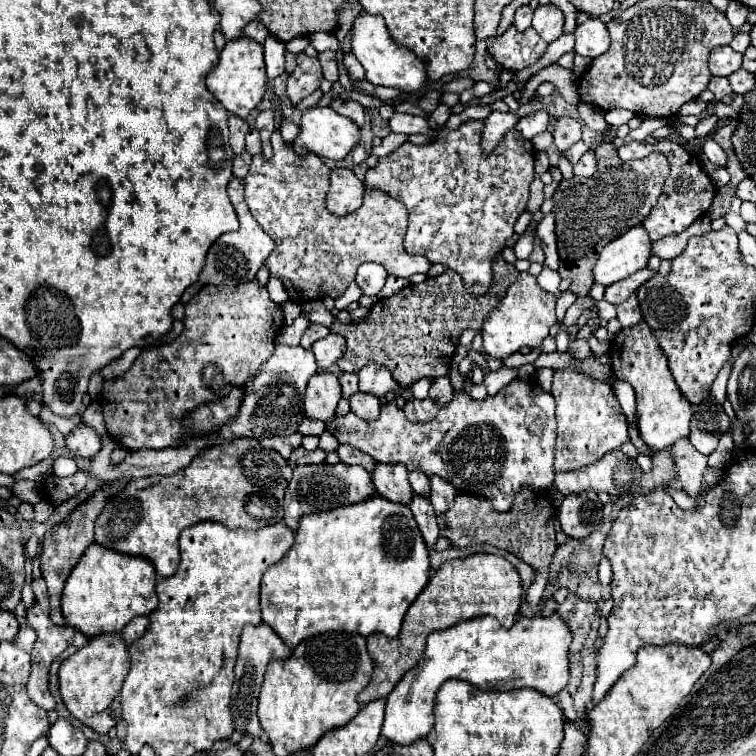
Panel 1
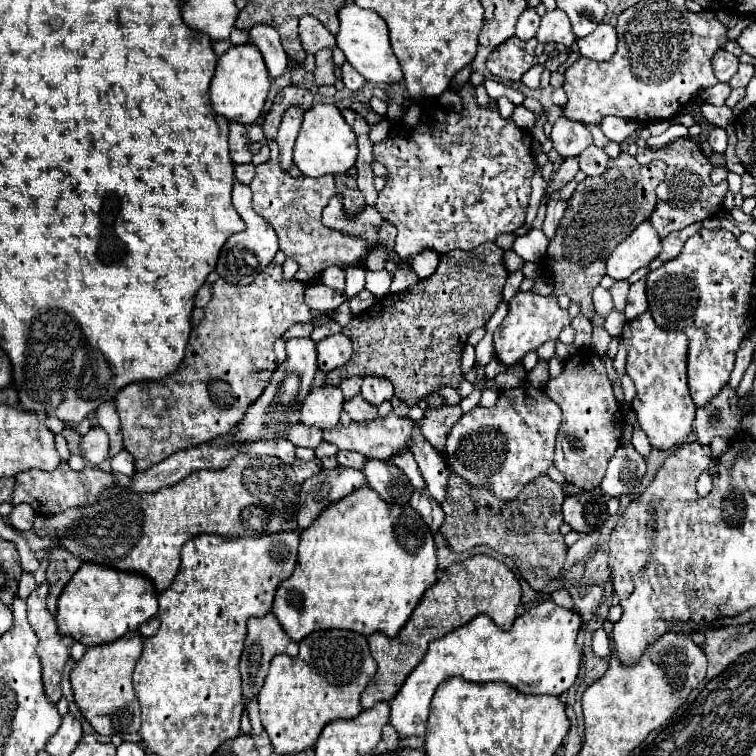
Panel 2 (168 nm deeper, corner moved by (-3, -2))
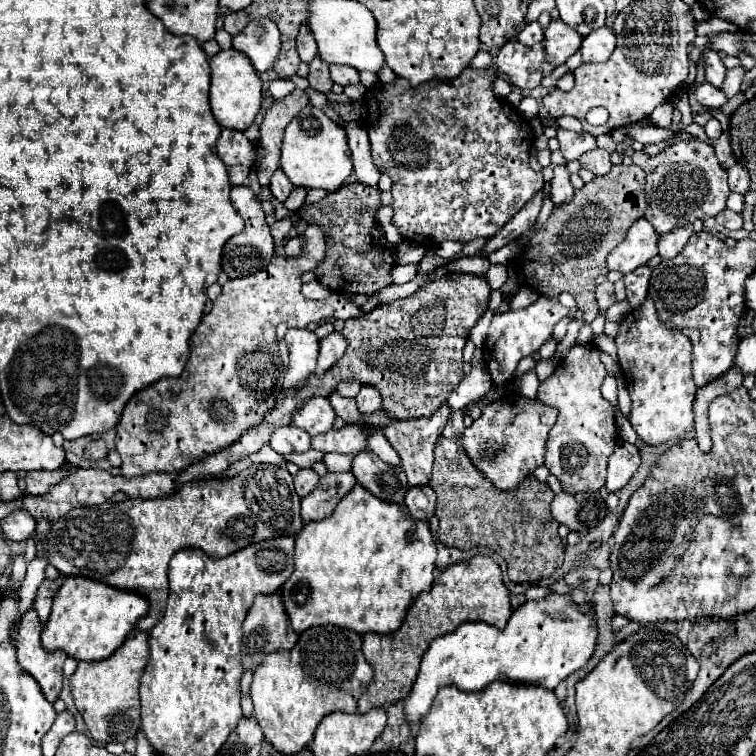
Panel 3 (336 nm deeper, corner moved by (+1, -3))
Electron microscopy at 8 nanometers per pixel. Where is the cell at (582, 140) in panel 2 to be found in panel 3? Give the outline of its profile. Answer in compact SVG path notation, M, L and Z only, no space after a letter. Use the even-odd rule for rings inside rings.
M558 127L556 139L560 143L560 151L566 161L578 159L582 153L596 147L596 139L590 133L574 133L574 131L566 131Z

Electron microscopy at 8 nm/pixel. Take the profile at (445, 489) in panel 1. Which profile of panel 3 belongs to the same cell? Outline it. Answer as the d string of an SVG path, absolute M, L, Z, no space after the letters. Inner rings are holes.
M442 403L430 417L422 417L422 419L408 419L408 421L392 421L390 425L384 425L382 431L386 435L386 439L390 441L390 445L396 449L396 453L402 459L402 469L408 477L408 483L412 487L422 487L428 485L430 473L432 473L432 451L434 445L442 433L442 425L446 425L448 417L450 417L450 407L448 403Z

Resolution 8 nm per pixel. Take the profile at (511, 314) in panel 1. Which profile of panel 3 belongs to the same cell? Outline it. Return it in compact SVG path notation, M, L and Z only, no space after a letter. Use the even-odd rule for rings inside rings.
M540 297L536 303L524 309L508 309L502 315L494 315L488 337L484 343L484 363L490 371L494 385L504 385L516 377L516 367L522 357L534 355L550 337L554 325L568 315L568 309L558 301L558 297Z

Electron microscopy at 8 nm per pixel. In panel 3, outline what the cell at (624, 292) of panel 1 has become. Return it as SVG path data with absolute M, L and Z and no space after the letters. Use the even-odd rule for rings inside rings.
M604 281L602 285L598 285L596 287L596 299L598 299L600 309L608 309L612 303L616 303L616 299L614 299L614 283Z

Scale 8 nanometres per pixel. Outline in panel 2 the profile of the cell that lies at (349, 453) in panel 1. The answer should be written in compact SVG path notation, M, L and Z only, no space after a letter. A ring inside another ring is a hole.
M338 452L338 464L340 466L346 466L346 468L358 468L358 470L362 470L362 464L366 464L366 458L362 456L362 454L358 454L358 452Z

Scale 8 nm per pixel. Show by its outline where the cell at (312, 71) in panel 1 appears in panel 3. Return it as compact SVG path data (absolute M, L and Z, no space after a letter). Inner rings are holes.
M276 169L276 173L272 175L272 181L270 181L270 191L272 191L272 195L274 195L280 203L284 203L284 201L288 199L288 195L290 195L292 189L294 189L294 185L290 185L290 181L288 181L288 177L282 173L282 169Z

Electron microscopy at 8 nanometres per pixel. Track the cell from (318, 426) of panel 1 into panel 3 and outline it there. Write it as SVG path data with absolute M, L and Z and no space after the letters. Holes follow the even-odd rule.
M286 425L276 429L276 433L270 439L270 447L280 453L304 453L310 449L310 435L296 425Z

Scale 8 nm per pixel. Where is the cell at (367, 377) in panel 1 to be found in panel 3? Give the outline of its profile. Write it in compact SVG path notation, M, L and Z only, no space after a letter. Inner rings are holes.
M362 385L358 397L356 397L356 405L358 409L364 413L364 415L370 415L374 411L380 409L382 405L382 399L380 399L380 393L372 387L372 385Z

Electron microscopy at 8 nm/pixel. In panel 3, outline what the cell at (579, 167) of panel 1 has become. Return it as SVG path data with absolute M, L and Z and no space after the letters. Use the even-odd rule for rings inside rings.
M592 149L590 153L584 153L580 157L580 165L588 171L592 171L594 175L606 175L612 167L612 161L610 161L610 153L604 151L604 149Z

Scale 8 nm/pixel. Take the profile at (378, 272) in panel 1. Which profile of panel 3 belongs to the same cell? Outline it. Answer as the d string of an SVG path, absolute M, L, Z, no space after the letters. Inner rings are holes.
M410 263L410 265L396 265L392 269L392 281L394 283L406 283L410 279L414 279L414 275L418 273L418 263Z

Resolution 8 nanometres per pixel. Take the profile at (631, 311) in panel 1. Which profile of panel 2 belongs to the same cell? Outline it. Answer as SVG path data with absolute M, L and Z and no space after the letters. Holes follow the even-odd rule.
M638 280L636 284L630 286L630 294L628 294L624 314L628 320L634 320L640 314L644 314L646 308L648 308L648 302L646 302L646 292L644 292L644 280Z

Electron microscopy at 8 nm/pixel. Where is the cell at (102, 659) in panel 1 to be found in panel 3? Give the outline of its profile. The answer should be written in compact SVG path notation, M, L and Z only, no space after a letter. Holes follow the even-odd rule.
M134 629L124 641L124 645L112 657L104 661L94 661L94 663L88 663L88 661L78 663L76 673L70 677L72 697L76 703L76 709L84 717L84 723L90 735L96 741L124 743L126 739L136 735L138 725L140 725L138 687L140 687L142 669L146 667L148 659L150 659L148 633ZM106 725L108 725L108 733L106 733Z

